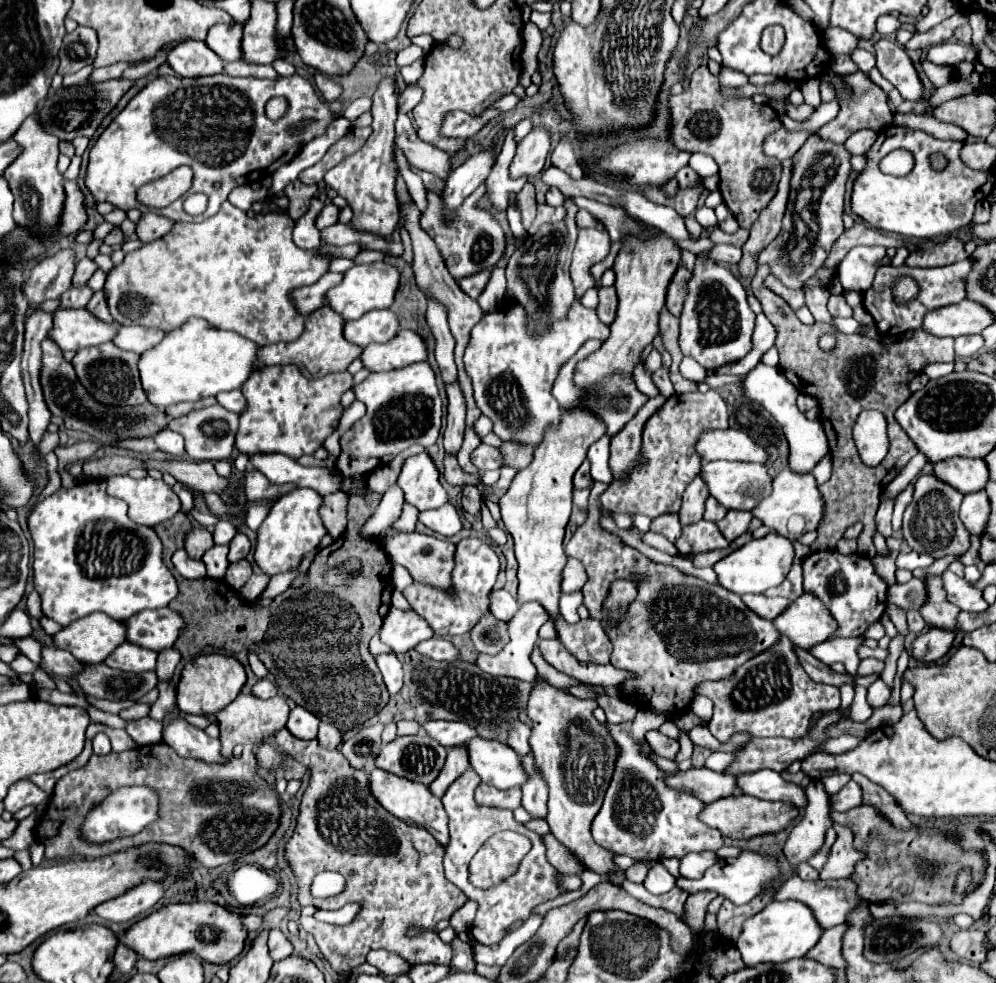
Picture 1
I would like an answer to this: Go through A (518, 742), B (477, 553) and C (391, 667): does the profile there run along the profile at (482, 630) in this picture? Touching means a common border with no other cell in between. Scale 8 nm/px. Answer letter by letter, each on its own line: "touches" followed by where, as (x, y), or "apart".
A: apart
B: touches (477, 620)
C: apart

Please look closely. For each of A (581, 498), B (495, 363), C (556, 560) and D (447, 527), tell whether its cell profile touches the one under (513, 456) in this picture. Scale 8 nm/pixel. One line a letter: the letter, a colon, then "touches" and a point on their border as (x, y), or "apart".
A: apart
B: touches (519, 443)
C: touches (529, 462)
D: apart

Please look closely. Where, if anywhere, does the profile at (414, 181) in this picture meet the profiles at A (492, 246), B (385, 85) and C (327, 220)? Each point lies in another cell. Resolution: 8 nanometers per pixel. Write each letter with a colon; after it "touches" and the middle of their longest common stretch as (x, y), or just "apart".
A: touches (427, 201)
B: touches (395, 160)
C: apart

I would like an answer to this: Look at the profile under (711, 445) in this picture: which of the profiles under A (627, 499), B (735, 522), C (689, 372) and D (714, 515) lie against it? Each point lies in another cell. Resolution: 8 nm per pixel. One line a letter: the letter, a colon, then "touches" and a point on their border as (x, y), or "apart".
A: touches (701, 435)
B: apart
C: apart
D: apart

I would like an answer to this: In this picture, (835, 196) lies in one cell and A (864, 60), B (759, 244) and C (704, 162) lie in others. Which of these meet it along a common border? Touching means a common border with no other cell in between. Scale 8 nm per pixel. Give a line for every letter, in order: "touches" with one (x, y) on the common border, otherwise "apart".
A: apart
B: touches (783, 214)
C: apart

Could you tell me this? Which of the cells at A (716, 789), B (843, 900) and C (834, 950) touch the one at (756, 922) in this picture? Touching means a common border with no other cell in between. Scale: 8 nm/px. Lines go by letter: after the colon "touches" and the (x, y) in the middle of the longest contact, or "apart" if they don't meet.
A: apart
B: touches (805, 905)
C: touches (816, 943)

